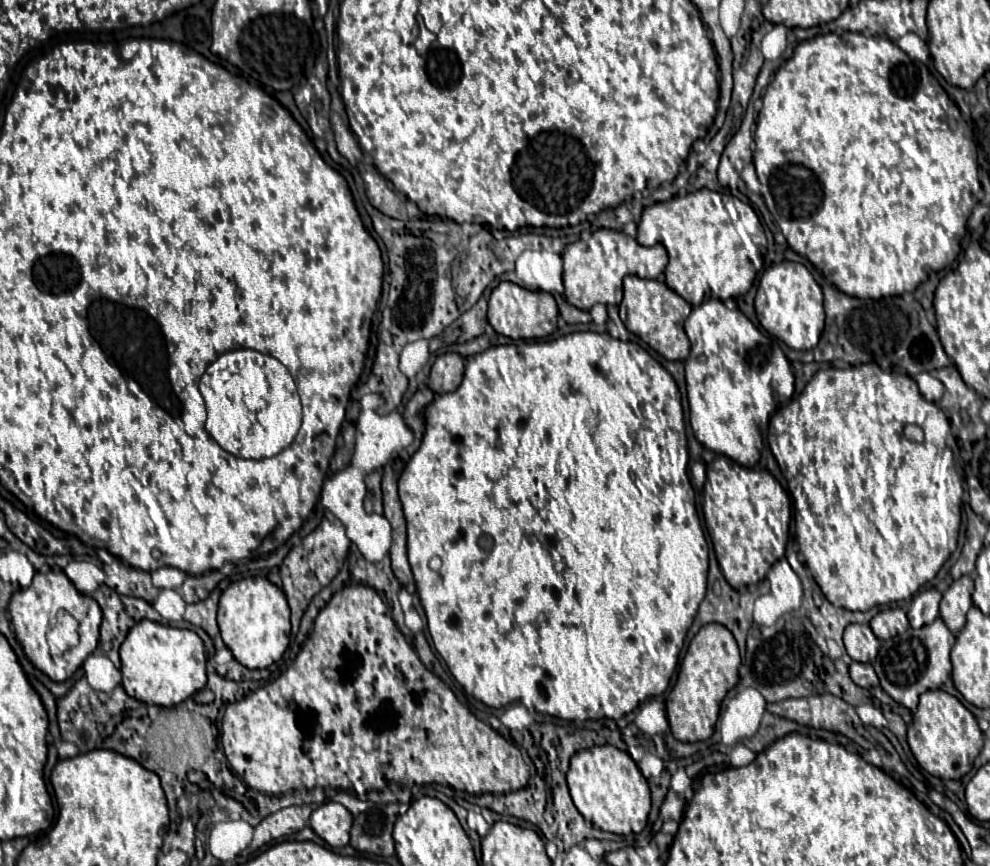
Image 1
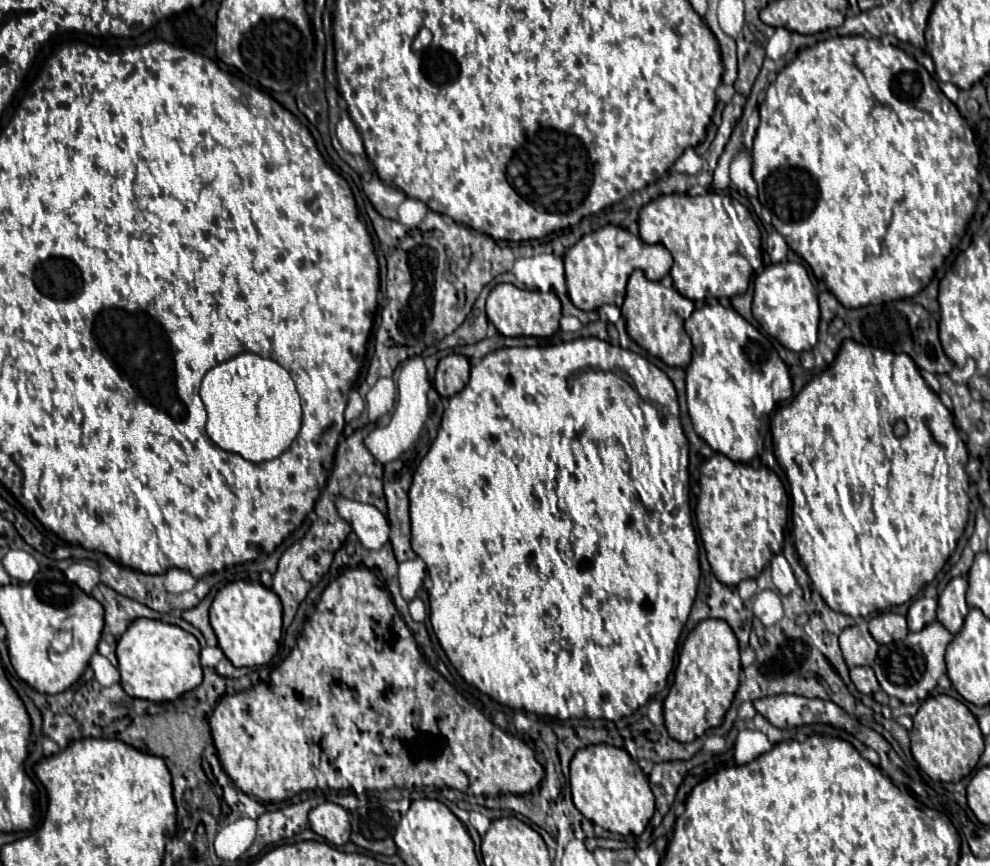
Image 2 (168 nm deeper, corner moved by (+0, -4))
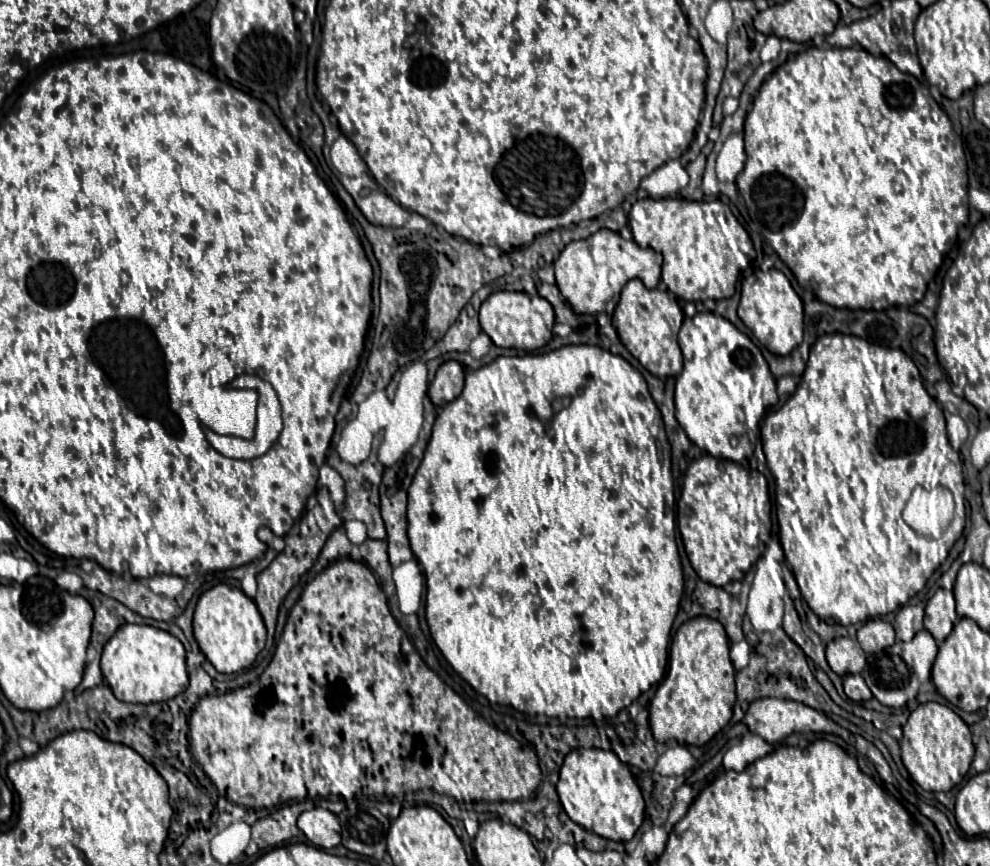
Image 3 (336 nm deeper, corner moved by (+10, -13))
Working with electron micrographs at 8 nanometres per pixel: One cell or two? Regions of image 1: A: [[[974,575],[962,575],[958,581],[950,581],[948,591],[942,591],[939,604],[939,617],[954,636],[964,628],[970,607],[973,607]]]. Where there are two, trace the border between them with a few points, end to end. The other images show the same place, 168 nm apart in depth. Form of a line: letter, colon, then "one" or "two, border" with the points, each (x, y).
A: one

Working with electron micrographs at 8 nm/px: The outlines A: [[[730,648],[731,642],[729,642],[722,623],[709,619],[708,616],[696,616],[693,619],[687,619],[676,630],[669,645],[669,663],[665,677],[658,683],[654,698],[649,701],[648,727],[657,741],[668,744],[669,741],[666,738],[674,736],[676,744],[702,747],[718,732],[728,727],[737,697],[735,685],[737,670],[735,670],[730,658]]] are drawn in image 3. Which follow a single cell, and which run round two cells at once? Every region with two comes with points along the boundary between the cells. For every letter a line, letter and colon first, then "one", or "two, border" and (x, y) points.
A: one

